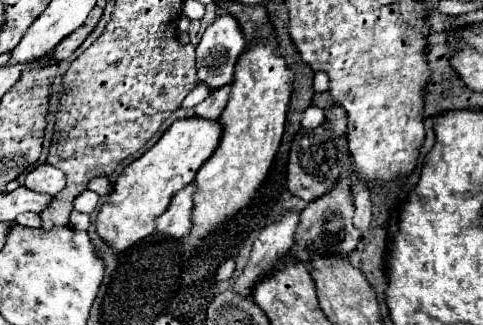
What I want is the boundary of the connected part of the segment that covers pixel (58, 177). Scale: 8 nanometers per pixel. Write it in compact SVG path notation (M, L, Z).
M39 164L27 174L25 186L33 192L55 196L65 188L65 174L51 164Z

